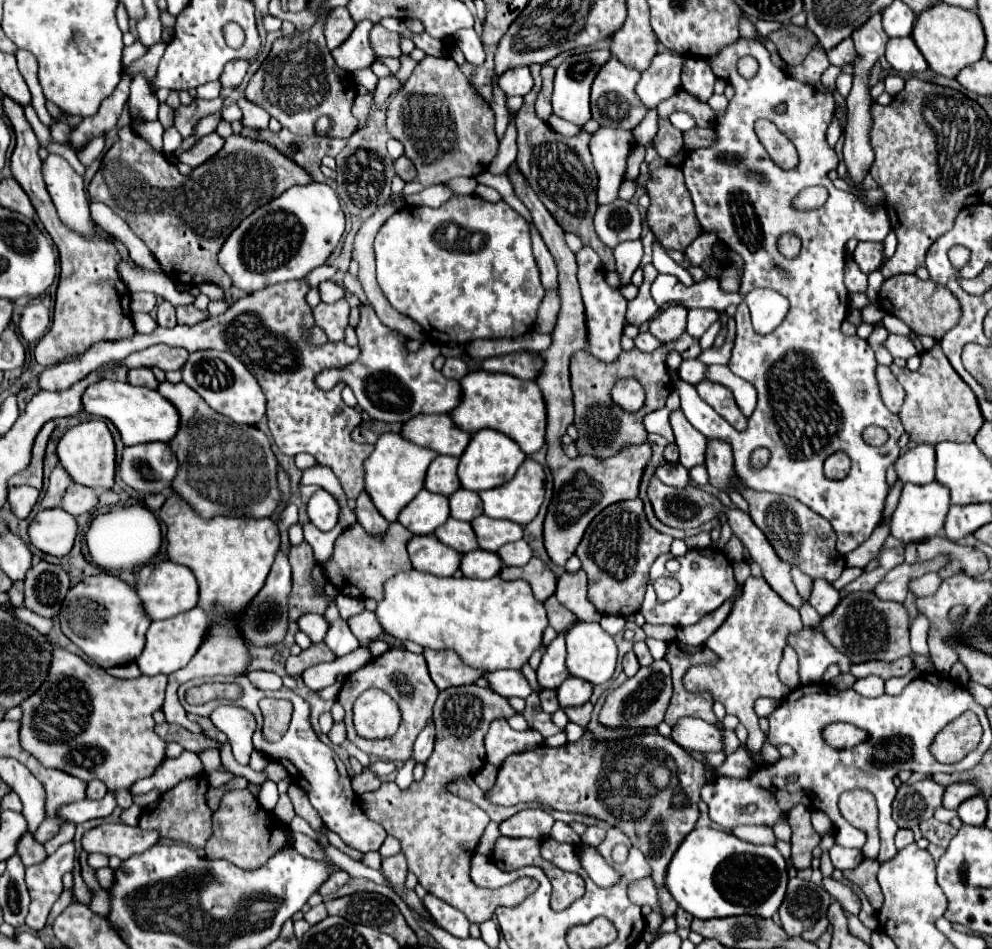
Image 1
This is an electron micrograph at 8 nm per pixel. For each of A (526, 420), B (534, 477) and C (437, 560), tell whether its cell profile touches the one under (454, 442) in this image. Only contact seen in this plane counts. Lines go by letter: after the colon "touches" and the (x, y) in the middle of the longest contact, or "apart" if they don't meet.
A: touches (458, 426)
B: apart
C: apart

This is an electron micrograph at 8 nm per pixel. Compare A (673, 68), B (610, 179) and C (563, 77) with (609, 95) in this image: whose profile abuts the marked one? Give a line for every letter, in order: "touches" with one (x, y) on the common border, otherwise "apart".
A: touches (637, 93)
B: touches (616, 128)
C: touches (591, 87)

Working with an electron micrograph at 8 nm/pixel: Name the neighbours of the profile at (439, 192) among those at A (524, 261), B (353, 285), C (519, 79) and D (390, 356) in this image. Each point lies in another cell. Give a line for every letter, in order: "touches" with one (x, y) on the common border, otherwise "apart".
A: touches (429, 205)
B: apart
C: apart
D: apart

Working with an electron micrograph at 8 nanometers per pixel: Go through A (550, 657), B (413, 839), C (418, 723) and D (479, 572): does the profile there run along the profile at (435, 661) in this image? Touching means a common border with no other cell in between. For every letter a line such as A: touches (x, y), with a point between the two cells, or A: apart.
A: apart
B: touches (455, 685)
C: touches (429, 673)
D: apart

